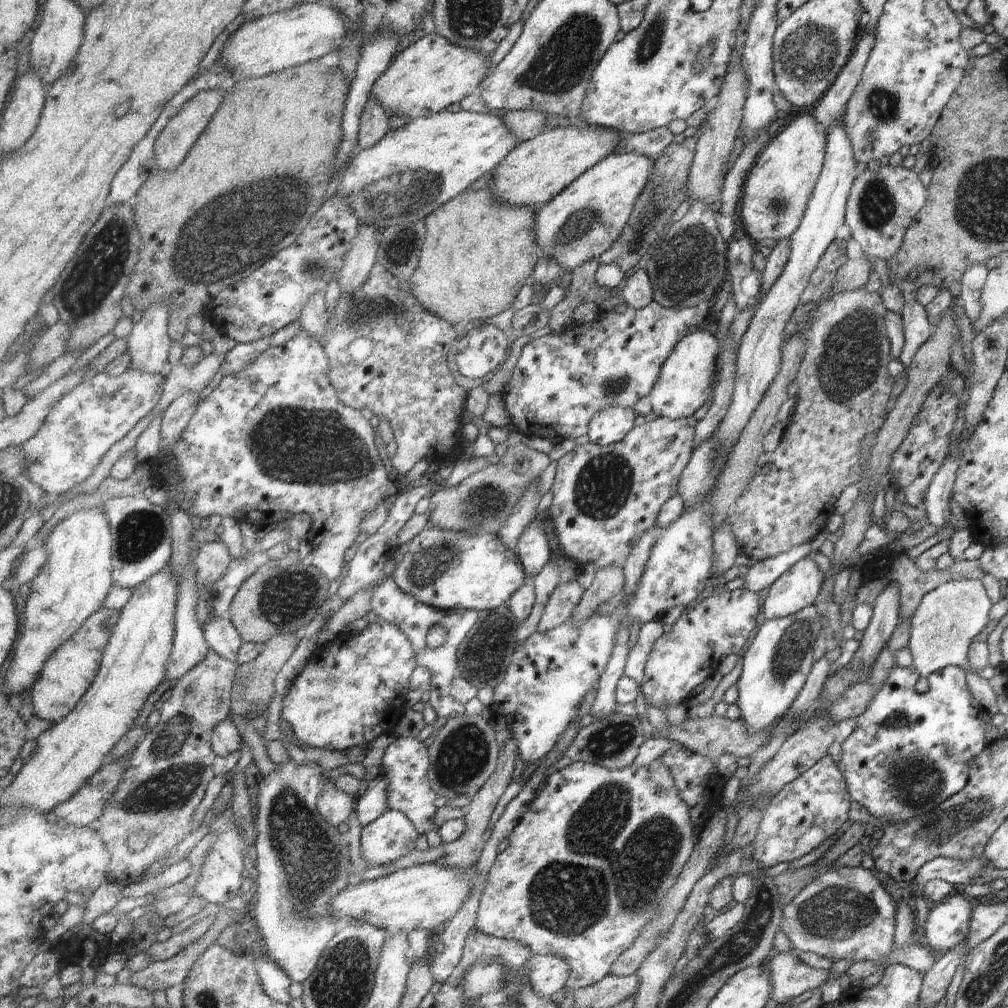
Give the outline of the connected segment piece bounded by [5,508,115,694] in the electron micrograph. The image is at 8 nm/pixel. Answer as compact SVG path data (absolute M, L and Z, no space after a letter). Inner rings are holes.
M82 509L62 520L47 536L49 558L34 578L24 608L21 638L5 675L10 692L21 694L40 679L45 663L103 607L112 579L112 528L105 511Z

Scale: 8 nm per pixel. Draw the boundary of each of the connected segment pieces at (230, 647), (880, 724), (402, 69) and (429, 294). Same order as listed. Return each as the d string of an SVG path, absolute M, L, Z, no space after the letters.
M213 617L203 624L203 628L210 648L239 666L238 654L244 640L229 617Z
M894 664L865 712L855 718L855 728L840 742L841 758L836 765L845 779L850 800L875 817L881 826L928 813L941 801L959 792L968 779L968 762L987 744L987 714L973 702L964 672L959 667L949 665L929 673L925 677L927 691L923 694L915 692L919 677L912 666L902 668Z
M432 33L407 47L373 85L370 100L377 101L389 115L416 119L447 111L451 104L475 94L484 82L492 58L483 53L451 44Z
M487 182L477 191L469 188L429 215L425 220L428 235L421 250L420 263L408 286L421 306L456 328L475 320L485 322L511 308L541 260L541 247L534 237L535 213L532 208L512 207L495 201L492 184Z

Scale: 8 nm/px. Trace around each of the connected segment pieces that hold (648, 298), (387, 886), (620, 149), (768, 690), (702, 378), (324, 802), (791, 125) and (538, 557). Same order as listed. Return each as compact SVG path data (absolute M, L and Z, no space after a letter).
M645 269L634 270L626 276L618 291L623 301L634 309L644 309L655 301L652 280Z
M429 863L407 867L389 876L359 884L354 881L332 900L332 916L343 925L369 923L391 935L398 931L410 933L419 929L433 934L458 915L464 900L472 893L475 873L475 867L469 873L459 873L438 863Z
M666 127L641 134L619 133L618 136L620 137L618 145L611 155L637 153L653 161L659 160L663 151L674 144L676 139Z
M813 604L795 614L766 619L758 625L753 642L741 658L741 671L734 683L738 692L735 704L739 708L739 718L749 734L769 729L797 698L814 663L811 647L822 626L823 618Z
M699 330L687 335L669 356L656 386L649 396L653 411L659 417L670 419L691 418L710 400L715 381L715 356L717 355L717 333Z
M328 784L325 792L320 796L318 810L329 824L334 827L341 826L343 822L350 822L350 816L356 810L353 799L355 798L345 791Z
M810 111L809 114L799 115L787 121L781 127L780 133L760 148L753 166L745 175L738 200L742 230L755 245L763 238L779 240L789 237L797 228L822 167L825 143L824 131L814 121Z
M536 520L527 527L520 538L517 554L530 579L535 578L550 562L552 548L546 532Z

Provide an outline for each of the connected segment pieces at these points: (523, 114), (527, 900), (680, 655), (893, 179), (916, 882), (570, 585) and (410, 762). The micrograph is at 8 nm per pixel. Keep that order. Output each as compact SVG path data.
M509 111L499 113L511 134L516 135L519 143L537 138L546 130L546 115L539 111Z
M662 759L655 760L649 767L633 764L621 770L611 770L601 765L583 761L566 761L542 785L538 791L538 797L531 803L529 812L510 836L509 846L502 853L499 853L484 888L475 929L500 939L519 941L532 950L533 956L559 954L567 959L572 967L567 981L569 990L592 987L611 974L612 966L616 960L632 947L632 944L648 928L649 924L660 917L666 901L670 898L677 883L680 882L680 876L689 859L692 858L693 851L696 850L700 832L701 827L694 823L690 808L686 800L680 795L674 776Z
M723 583L711 590L709 596L697 601L694 607L689 607L677 619L670 632L663 633L659 640L655 641L653 650L645 669L645 682L640 685L641 694L651 706L659 709L667 706L679 706L683 704L694 690L697 690L705 682L705 660L719 660L727 655L737 655L747 638L749 632L755 628L755 616L757 616L757 593L739 587L734 590L723 589Z
M883 165L875 170L858 171L850 184L844 210L844 223L866 258L883 258L886 262L896 254L907 225L925 204L926 188L917 173L904 167Z
M935 857L919 867L919 870L911 882L911 892L921 890L922 886L933 879L941 879L943 882L954 884L968 884L971 882L974 874L980 872L985 867L985 858L966 860L964 863L960 860L950 859L947 857Z
M579 581L561 583L551 595L545 607L538 632L545 634L564 625L573 616L587 589Z
M397 737L397 740L387 748L383 764L382 776L389 781L390 786L388 805L391 810L405 813L423 834L433 830L433 818L437 810L435 800L438 794L429 784L428 770L431 761L428 747L417 739Z

